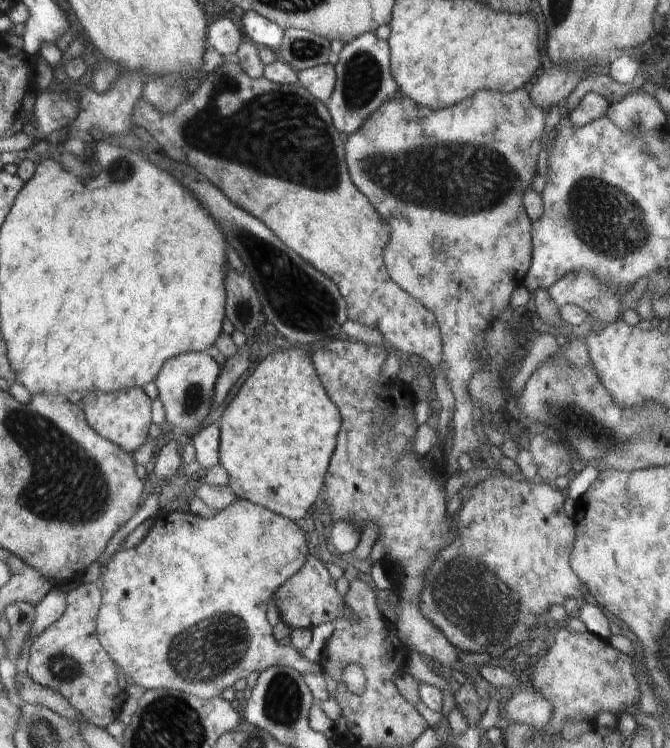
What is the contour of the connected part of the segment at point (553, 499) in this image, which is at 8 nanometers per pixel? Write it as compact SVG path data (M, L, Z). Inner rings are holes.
M492 474L476 486L475 493L470 500L462 504L461 509L456 514L456 526L454 532L458 534L456 540L450 542L444 550L439 550L440 554L436 556L430 568L426 570L422 580L422 594L420 594L420 612L444 634L448 642L458 651L462 652L486 652L492 657L498 657L504 654L508 649L516 647L518 644L526 643L532 638L532 630L537 619L543 615L552 605L563 606L565 601L570 598L582 601L580 582L576 574L570 568L570 552L574 548L576 540L575 522L566 515L564 511L564 502L566 495L553 485L548 485L541 480L523 480L518 477Z

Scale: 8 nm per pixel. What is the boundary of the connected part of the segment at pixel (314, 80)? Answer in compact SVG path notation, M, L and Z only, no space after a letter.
M330 63L318 65L298 72L299 81L312 96L328 104L332 90L336 86L335 66Z

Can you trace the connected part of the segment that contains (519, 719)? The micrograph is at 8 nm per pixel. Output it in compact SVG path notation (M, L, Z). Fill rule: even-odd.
M526 688L517 689L502 712L506 719L515 721L514 724L528 724L541 732L552 720L552 704L548 698Z

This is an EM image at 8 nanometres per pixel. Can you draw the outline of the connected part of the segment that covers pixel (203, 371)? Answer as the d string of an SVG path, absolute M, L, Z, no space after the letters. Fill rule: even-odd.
M205 351L187 352L164 362L154 381L158 389L158 398L164 405L167 428L186 437L186 433L200 426L200 422L208 416L212 408L214 386L220 372L221 368L216 360Z

